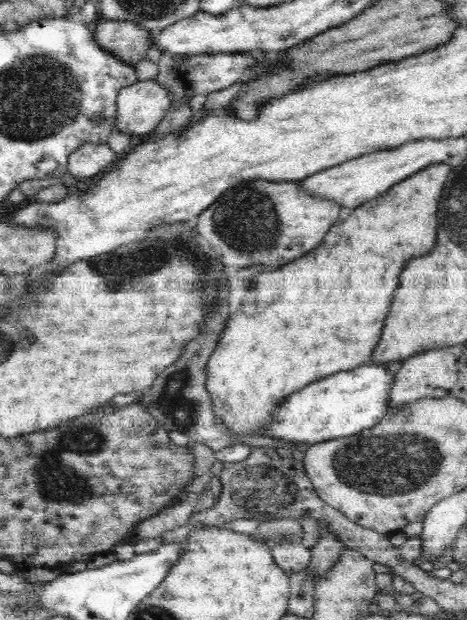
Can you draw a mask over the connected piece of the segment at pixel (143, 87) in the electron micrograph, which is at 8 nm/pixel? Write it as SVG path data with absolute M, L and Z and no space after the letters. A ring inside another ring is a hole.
M137 81L118 91L115 106L115 132L144 138L169 112L171 96L158 81Z

